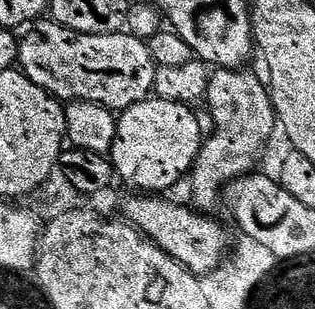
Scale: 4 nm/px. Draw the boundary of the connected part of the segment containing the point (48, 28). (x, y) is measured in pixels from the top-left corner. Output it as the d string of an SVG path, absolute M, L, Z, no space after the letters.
M38 22L29 29L30 33L21 37L18 46L18 64L20 71L36 86L49 92L59 102L82 101L96 103L110 109L115 114L121 114L127 108L147 99L154 91L154 79L159 67L155 64L150 53L149 43L131 36L129 31L123 30L116 34L80 34L68 30L64 26L53 22Z

